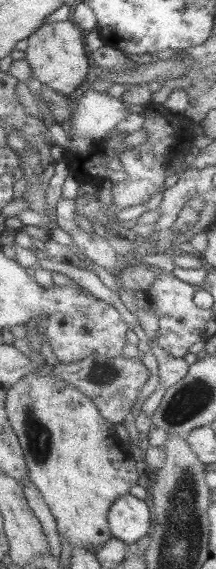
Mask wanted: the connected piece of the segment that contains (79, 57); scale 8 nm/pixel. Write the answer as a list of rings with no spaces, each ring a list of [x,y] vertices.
[[[69,18],[60,22],[43,24],[26,38],[24,59],[31,68],[33,78],[63,96],[75,91],[83,83],[89,67],[79,31],[79,26]]]

